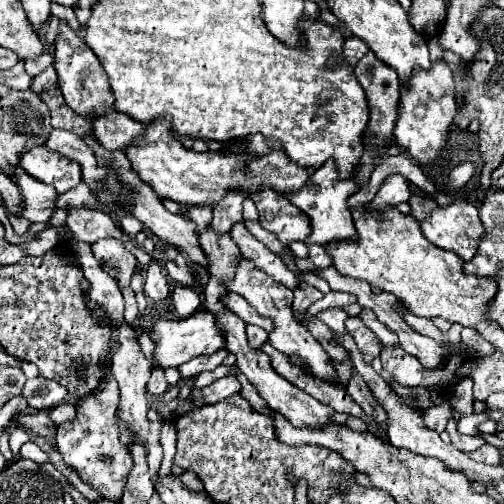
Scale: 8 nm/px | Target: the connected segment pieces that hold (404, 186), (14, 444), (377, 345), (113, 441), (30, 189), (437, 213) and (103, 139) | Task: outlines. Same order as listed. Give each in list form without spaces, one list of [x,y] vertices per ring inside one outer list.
[[[396,173],[396,175],[388,177],[388,181],[384,181],[378,195],[370,203],[370,209],[380,209],[382,211],[386,205],[398,205],[398,203],[408,201],[408,199],[410,199],[408,181],[404,181],[404,177],[400,177]]]
[[[16,427],[12,431],[12,435],[10,435],[10,447],[14,449],[14,455],[18,453],[18,447],[22,447],[28,439],[30,439],[30,435],[28,435],[28,429],[26,427]]]
[[[350,317],[346,319],[346,331],[354,335],[358,349],[364,353],[364,361],[372,361],[380,351],[382,351],[382,343],[378,341],[378,337],[362,323],[362,319],[358,317]]]
[[[110,365],[102,367],[104,379],[96,387],[96,391],[84,395],[84,399],[76,405],[76,419],[58,425],[56,429],[56,449],[62,453],[64,461],[78,469],[78,475],[84,483],[100,493],[102,499],[118,501],[120,493],[124,493],[124,481],[132,469],[132,453],[126,445],[120,445],[120,429],[116,419],[118,409],[118,385],[112,377]]]
[[[18,165],[12,167],[12,179],[24,197],[20,215],[30,223],[46,223],[54,213],[56,201],[56,191],[52,189],[52,185],[44,185],[42,181],[28,177],[28,173],[22,173]]]
[[[456,201],[448,207],[434,209],[430,217],[420,223],[424,237],[440,249],[454,251],[464,261],[470,261],[476,253],[476,245],[484,235],[478,207],[468,201]]]
[[[110,111],[104,117],[98,117],[94,121],[94,135],[96,139],[110,151],[114,149],[126,149],[132,141],[144,137],[146,125],[140,125],[138,121],[132,121],[132,117],[120,113],[120,111]]]

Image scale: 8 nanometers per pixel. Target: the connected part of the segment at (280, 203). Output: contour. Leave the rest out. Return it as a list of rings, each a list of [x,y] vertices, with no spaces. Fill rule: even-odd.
[[[262,189],[250,197],[258,207],[260,225],[266,231],[272,231],[286,245],[292,241],[306,241],[311,233],[308,215],[296,209],[284,195],[272,189]]]

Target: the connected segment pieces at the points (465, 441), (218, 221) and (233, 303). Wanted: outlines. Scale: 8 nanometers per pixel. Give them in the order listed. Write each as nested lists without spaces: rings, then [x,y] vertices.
[[[454,419],[448,423],[446,431],[450,433],[452,443],[454,443],[460,451],[464,451],[464,453],[472,453],[472,451],[476,451],[480,445],[484,445],[484,439],[480,439],[480,437],[472,437],[472,435],[462,435],[462,433],[458,433]]]
[[[228,193],[228,197],[214,207],[214,219],[210,223],[210,229],[216,235],[228,233],[234,223],[242,221],[242,201],[244,193]]]
[[[228,293],[228,295],[224,297],[224,305],[230,305],[230,309],[232,309],[236,315],[240,315],[244,321],[254,321],[258,327],[264,327],[268,333],[272,331],[272,323],[270,323],[268,319],[260,317],[260,315],[256,313],[256,309],[252,309],[252,307],[248,305],[248,301],[244,301],[244,297],[240,297],[240,295],[236,295],[236,293]]]

